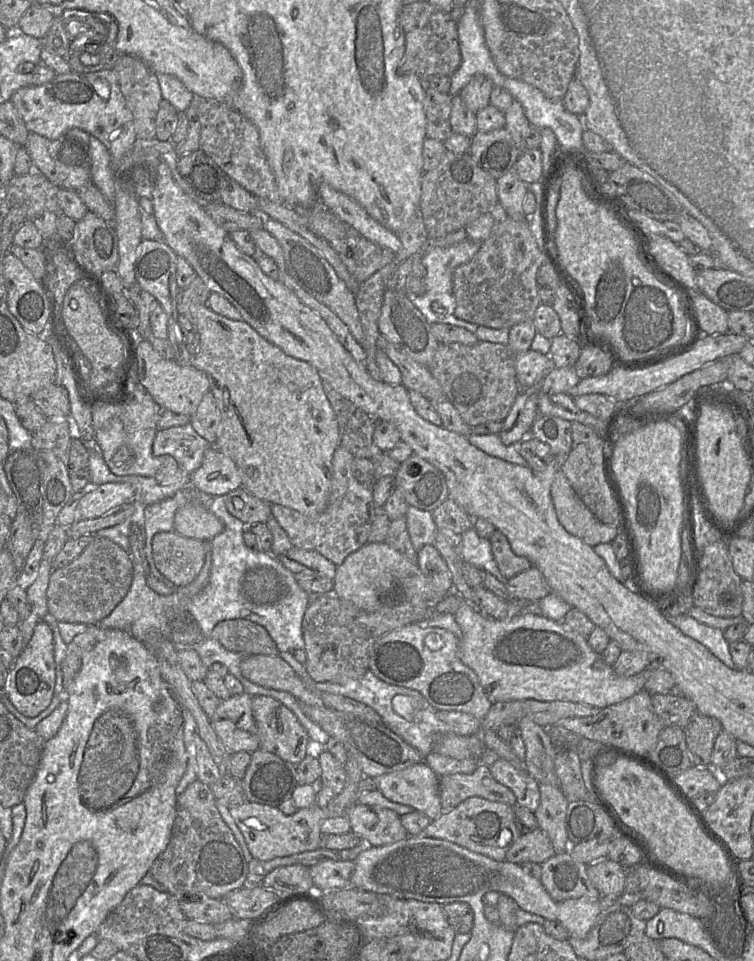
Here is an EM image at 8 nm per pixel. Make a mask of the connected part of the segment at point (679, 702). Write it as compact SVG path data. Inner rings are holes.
M652 694L651 704L664 727L678 726L685 729L696 712L692 702L683 695Z

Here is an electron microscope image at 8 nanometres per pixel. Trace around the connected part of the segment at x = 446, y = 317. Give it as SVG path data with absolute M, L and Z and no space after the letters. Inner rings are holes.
M467 237L466 240L449 247L428 247L422 250L421 260L426 269L426 274L423 278L425 292L421 295L408 292L406 296L423 314L428 323L450 324L464 328L473 334L476 333L479 327L477 324L458 319L454 315L456 299L453 291L453 273L457 267L469 262L481 245L482 243L472 241Z

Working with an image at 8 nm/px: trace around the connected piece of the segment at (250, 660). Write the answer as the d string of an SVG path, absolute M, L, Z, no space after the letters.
M247 656L241 661L240 670L252 683L288 692L303 705L324 705L319 693L308 688L280 656Z

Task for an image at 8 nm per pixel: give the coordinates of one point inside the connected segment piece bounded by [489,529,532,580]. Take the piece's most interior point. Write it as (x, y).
(509, 564)

